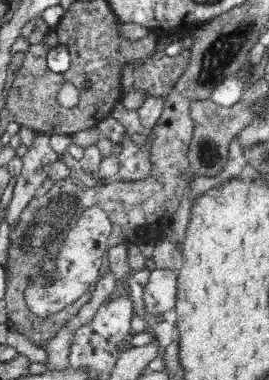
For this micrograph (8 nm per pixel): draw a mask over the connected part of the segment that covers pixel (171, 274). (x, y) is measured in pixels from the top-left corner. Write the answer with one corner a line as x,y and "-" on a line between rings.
154,268
149,281
143,286
144,309
147,313
157,316
172,310
177,300
177,278
179,271
173,268

